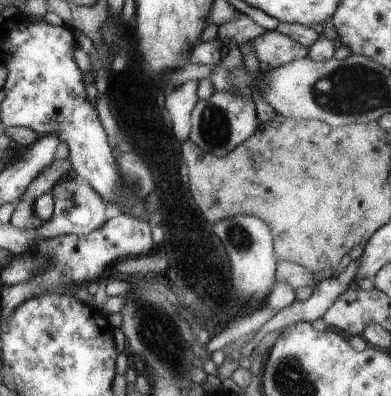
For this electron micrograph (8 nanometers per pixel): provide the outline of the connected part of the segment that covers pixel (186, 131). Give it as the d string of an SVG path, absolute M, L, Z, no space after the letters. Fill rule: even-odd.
M191 80L174 91L166 92L166 108L170 113L172 131L179 143L187 140L191 133L191 112L199 102L198 85L199 80Z

